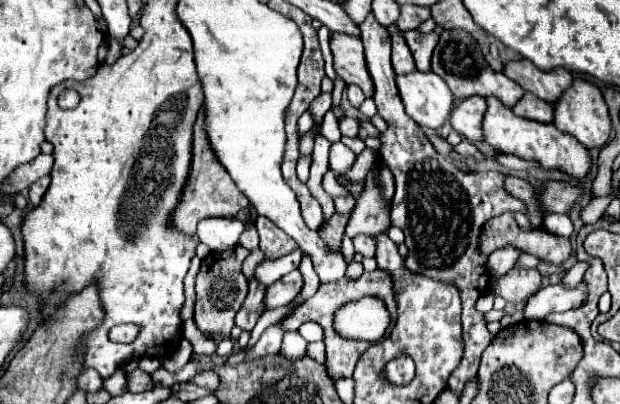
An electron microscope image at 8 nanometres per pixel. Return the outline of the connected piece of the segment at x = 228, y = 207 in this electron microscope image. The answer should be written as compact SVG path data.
M199 112L193 132L193 166L189 176L189 186L185 186L185 194L181 200L181 206L173 214L173 224L187 234L193 234L197 230L197 224L205 218L217 218L217 216L237 216L241 210L249 206L249 198L235 186L235 182L229 178L229 172L217 156L213 154L213 148L209 144L207 132L205 132L205 114Z

